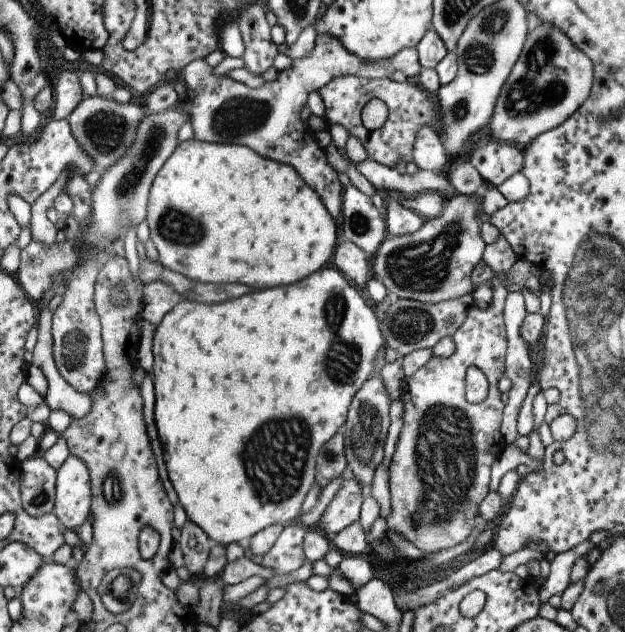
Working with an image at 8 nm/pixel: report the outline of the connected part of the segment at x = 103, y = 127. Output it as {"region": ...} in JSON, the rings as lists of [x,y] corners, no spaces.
{"region":[[[100,95],[86,97],[72,115],[72,129],[80,147],[94,159],[100,173],[116,167],[134,147],[138,131],[146,119],[146,107],[138,103],[120,103],[116,99],[106,99]]]}

